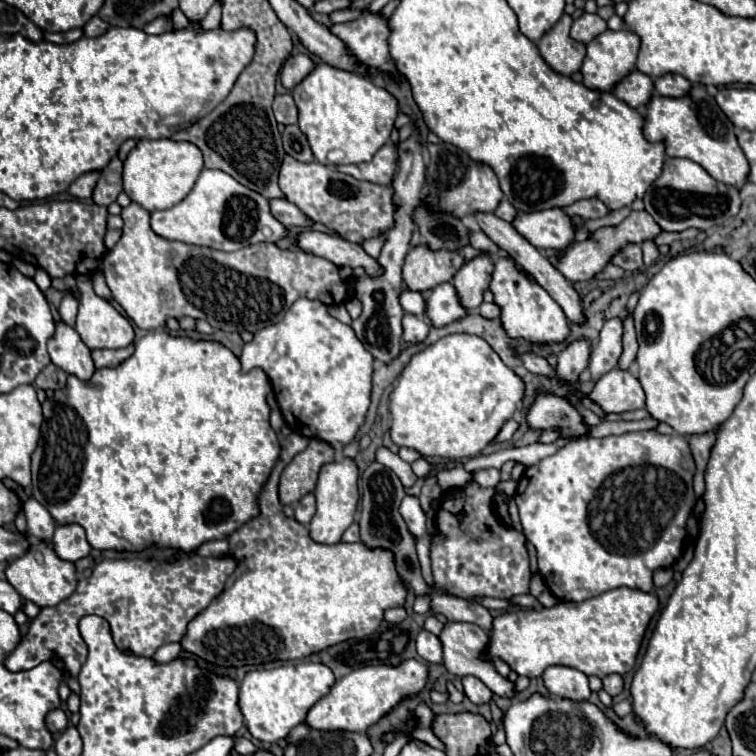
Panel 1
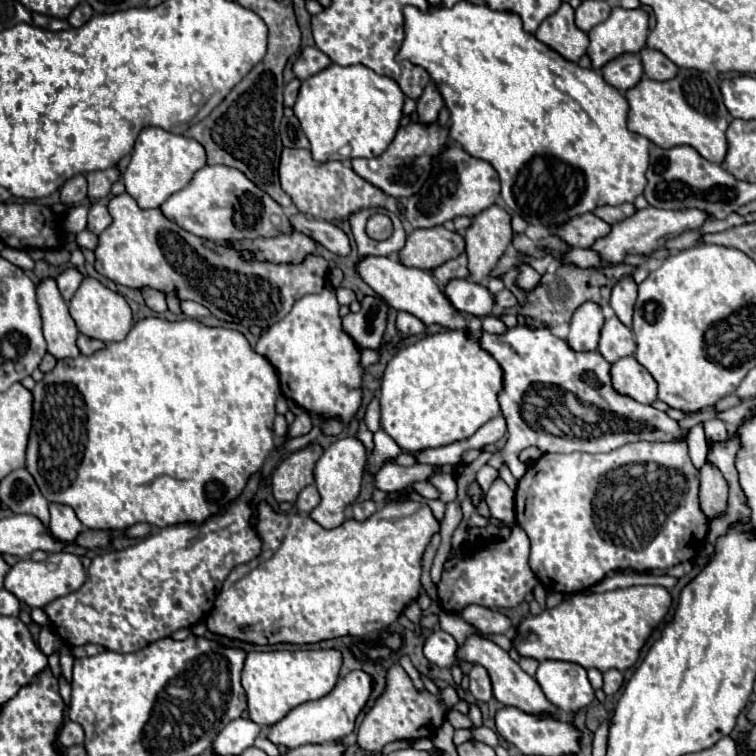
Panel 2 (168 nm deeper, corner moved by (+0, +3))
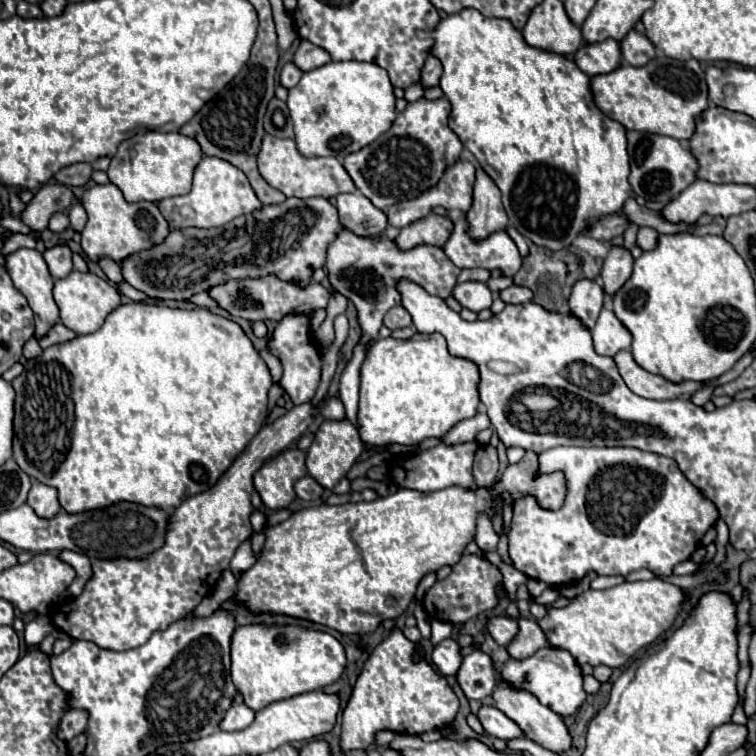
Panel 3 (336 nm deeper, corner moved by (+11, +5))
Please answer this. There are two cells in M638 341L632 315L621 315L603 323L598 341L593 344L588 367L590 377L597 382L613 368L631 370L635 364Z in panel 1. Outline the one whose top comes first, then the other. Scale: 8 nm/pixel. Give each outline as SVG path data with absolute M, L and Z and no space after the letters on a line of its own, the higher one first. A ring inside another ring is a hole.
M621 315L604 322L598 341L593 344L588 370L595 382L613 368L618 368L619 357L622 354L624 317L625 315Z
M632 315L624 317L624 331L622 334L622 354L619 357L618 368L621 370L631 370L629 364L635 364L638 352L638 341L634 327Z

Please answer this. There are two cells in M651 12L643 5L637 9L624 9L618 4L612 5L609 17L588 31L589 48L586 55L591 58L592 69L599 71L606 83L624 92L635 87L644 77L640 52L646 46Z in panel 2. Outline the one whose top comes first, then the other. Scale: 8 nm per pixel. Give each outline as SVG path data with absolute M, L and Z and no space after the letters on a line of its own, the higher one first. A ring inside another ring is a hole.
M613 4L609 17L588 31L590 44L586 55L591 58L592 69L600 71L605 63L627 52L640 54L641 49L646 46L648 32L650 32L649 16L651 12L643 5L637 9L624 9L618 4Z
M629 52L619 55L616 59L611 59L601 67L599 72L606 83L621 92L635 87L641 77L644 77L640 54Z

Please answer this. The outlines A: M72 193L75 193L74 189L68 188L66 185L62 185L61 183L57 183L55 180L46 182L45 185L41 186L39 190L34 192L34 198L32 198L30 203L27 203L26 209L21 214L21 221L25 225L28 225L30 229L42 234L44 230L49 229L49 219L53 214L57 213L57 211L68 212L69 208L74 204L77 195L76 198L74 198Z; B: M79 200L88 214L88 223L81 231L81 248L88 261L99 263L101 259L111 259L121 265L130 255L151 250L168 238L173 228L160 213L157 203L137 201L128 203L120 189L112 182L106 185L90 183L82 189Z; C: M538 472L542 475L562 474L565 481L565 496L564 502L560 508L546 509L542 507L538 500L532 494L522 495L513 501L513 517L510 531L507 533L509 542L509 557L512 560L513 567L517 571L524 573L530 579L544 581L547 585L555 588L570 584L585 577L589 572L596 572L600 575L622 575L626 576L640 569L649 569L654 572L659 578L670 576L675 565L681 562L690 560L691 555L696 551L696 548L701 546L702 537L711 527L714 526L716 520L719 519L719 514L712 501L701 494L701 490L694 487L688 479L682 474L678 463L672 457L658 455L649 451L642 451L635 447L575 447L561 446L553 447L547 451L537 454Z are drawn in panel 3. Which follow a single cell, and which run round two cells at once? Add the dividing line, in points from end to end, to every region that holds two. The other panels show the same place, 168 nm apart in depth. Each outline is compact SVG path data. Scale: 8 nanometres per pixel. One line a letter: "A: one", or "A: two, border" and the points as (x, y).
A: one
B: one
C: one

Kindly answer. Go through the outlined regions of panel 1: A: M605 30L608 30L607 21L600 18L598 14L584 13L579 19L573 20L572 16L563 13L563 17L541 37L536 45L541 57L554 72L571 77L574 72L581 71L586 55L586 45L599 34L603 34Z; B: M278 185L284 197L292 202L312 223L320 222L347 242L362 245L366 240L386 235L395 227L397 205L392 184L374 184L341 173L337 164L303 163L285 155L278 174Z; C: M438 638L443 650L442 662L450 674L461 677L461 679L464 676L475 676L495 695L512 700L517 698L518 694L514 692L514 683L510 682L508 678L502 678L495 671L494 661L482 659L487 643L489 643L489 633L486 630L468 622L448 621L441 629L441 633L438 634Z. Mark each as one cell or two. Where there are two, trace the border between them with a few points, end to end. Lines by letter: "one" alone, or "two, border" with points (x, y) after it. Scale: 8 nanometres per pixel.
A: two, border (574, 20), (569, 28), (569, 34), (573, 39), (585, 45)
B: one
C: one

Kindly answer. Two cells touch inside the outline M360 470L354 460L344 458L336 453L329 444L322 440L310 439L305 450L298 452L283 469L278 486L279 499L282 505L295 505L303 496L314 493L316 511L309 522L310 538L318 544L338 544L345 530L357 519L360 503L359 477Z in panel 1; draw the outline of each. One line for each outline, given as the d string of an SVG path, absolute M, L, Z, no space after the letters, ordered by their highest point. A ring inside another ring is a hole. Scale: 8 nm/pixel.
M310 439L307 448L298 452L281 473L278 492L282 505L295 505L303 496L314 493L321 467L337 458L329 444Z
M339 456L336 461L321 467L314 491L316 511L313 519L307 525L310 538L314 542L328 545L338 544L341 542L345 530L355 523L360 503L360 473L354 460L343 456Z

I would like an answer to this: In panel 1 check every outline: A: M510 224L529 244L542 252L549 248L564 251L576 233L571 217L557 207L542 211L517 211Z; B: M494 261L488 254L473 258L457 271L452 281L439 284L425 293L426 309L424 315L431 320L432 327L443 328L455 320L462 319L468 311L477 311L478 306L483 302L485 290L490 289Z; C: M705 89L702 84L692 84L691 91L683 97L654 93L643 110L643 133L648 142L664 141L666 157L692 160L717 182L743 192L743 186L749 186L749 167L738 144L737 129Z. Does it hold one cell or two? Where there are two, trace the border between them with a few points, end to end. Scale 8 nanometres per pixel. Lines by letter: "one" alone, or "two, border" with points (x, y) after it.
A: one
B: two, border (452, 281), (451, 283), (457, 293), (458, 302), (467, 311)
C: one

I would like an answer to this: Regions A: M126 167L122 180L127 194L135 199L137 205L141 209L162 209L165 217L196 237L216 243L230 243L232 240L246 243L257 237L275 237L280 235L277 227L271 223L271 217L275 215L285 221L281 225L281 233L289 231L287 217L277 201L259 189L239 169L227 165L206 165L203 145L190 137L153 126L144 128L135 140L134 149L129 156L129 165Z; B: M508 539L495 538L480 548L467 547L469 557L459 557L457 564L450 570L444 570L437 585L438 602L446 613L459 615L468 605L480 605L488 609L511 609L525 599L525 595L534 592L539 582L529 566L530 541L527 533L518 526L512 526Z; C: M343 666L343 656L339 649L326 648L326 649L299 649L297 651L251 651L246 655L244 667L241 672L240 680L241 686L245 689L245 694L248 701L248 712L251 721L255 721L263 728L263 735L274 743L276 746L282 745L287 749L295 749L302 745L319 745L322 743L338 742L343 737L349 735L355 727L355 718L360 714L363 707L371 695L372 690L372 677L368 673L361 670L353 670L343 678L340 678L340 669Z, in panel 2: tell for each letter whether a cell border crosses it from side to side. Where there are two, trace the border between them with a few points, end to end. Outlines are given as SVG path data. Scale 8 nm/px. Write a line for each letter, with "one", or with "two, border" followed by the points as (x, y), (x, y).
A: two, border (205, 163), (183, 188), (174, 192), (159, 207)
B: one
C: two, border (339, 677), (329, 692), (319, 698), (297, 704), (284, 716), (263, 729)

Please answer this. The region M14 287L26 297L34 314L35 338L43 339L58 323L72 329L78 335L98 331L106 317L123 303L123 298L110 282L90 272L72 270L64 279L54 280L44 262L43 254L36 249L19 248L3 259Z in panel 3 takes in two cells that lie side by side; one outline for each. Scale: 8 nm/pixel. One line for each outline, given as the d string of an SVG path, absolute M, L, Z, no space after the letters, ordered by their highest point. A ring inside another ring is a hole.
M19 248L14 253L9 254L3 259L6 270L12 278L14 287L26 297L28 305L34 314L35 321L35 338L36 340L43 339L60 321L60 309L56 305L53 297L54 277L50 275L50 271L44 262L43 254L36 249Z
M72 270L64 279L55 280L53 297L58 309L60 309L62 325L72 329L78 335L88 335L98 331L105 323L106 317L123 303L123 298L110 282L100 279L94 273L78 270Z

